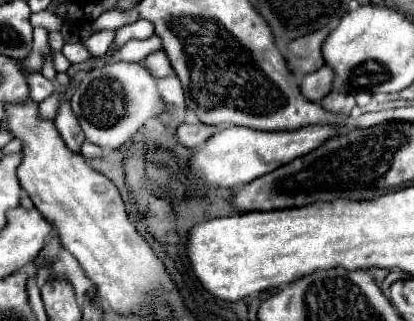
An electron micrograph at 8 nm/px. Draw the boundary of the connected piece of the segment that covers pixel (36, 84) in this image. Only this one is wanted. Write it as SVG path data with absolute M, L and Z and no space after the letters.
M30 73L30 75L26 75L26 81L28 81L28 87L30 87L30 99L36 101L36 103L44 101L54 91L52 83L42 73Z

